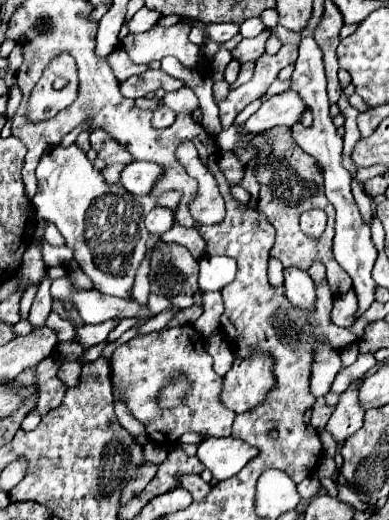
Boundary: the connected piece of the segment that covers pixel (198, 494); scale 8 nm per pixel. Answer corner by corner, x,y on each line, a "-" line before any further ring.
185,475
179,481
181,481
181,487
185,487
193,495
193,501
195,503
203,501
211,493
211,485
205,483
199,475

